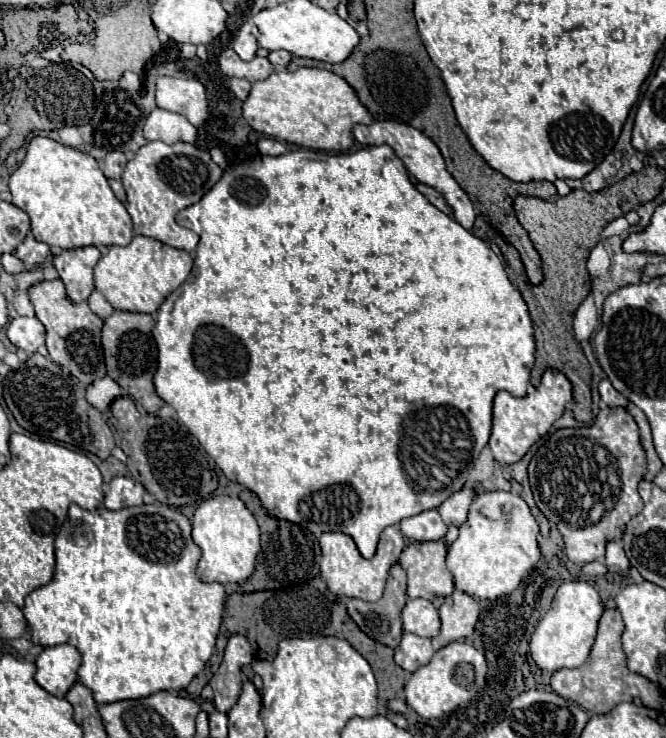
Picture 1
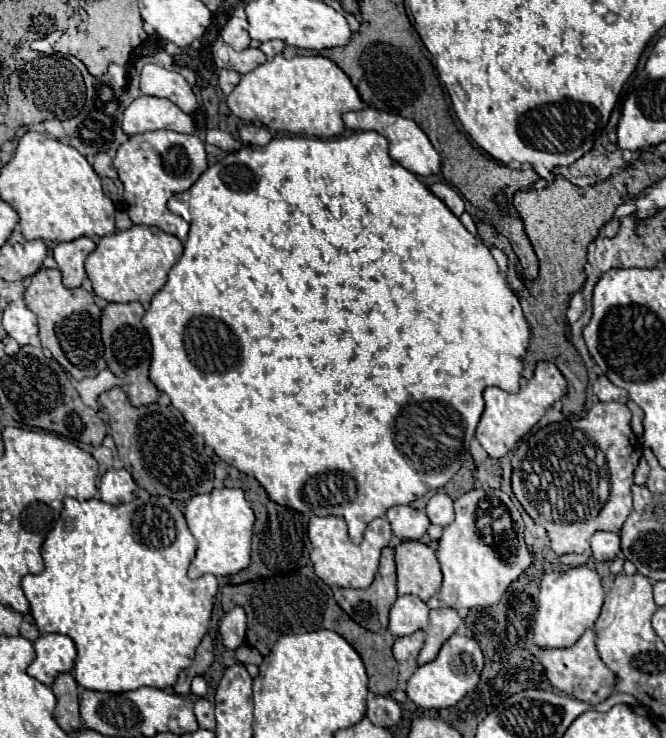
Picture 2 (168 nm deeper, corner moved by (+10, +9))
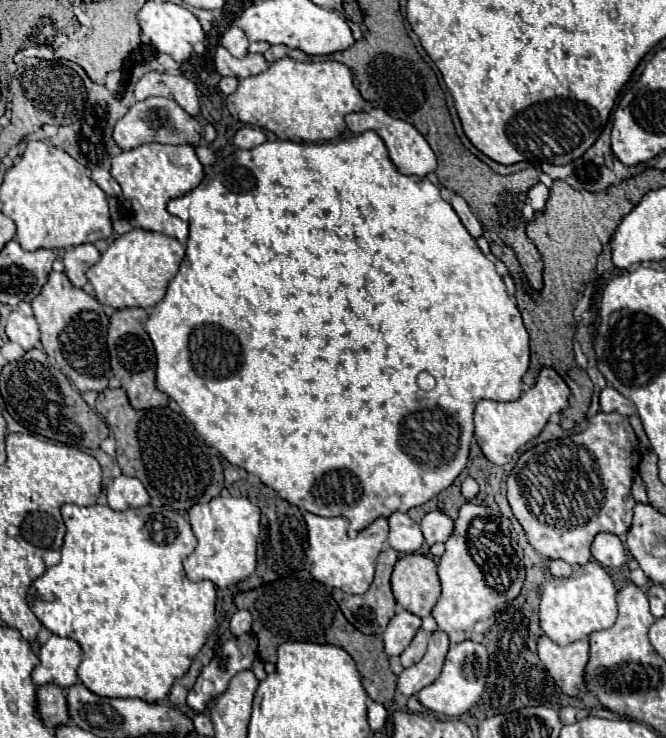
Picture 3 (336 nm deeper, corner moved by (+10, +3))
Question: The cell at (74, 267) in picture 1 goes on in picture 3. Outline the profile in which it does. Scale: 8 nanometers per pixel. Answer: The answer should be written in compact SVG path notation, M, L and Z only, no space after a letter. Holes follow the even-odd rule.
M81 244L75 246L73 250L65 252L63 264L65 264L65 274L69 282L75 288L83 288L87 284L85 272L99 260L99 250L93 244Z

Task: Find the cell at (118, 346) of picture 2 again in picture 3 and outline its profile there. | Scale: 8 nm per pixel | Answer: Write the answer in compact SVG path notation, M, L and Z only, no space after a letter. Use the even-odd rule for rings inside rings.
M123 308L109 318L109 330L107 330L107 348L113 374L127 392L131 406L137 410L167 406L169 402L169 396L155 388L155 350L149 334L143 328L145 318L147 312L143 308Z

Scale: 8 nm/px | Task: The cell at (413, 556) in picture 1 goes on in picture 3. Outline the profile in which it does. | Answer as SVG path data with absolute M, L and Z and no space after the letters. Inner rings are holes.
M405 554L391 574L391 588L401 608L425 618L441 594L437 564L423 554Z

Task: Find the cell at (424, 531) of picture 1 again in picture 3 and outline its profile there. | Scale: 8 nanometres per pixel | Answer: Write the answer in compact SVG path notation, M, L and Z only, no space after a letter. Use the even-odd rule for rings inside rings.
M393 512L389 518L389 544L397 552L411 554L417 552L423 544L423 532L417 522L413 522L403 512Z

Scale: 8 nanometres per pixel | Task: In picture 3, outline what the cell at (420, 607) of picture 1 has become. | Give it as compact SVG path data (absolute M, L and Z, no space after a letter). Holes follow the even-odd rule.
M399 610L389 626L383 632L383 642L385 642L385 652L389 656L399 656L413 640L415 632L421 628L421 618L411 614L409 610Z

